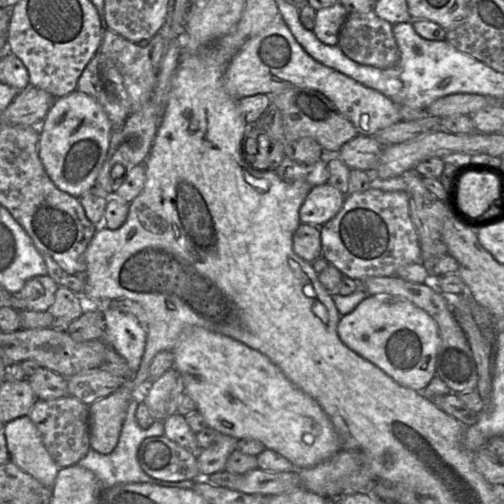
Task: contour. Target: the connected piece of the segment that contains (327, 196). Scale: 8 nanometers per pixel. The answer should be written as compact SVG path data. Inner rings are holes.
M330 183L314 186L300 207L301 223L321 227L342 208L345 196Z

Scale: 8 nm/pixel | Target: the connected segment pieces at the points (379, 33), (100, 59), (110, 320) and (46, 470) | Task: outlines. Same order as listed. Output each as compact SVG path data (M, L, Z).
M374 10L365 13L349 13L339 32L338 46L353 61L381 69L394 67L400 59L393 35L393 25L379 18Z
M99 51L84 68L76 90L93 97L103 107L113 130L119 129L130 114L122 76L112 60Z
M114 308L104 312L106 332L104 340L128 363L136 373L145 351L147 331L134 315Z
M25 415L2 426L10 461L46 487L55 484L60 468L46 450L40 432Z

